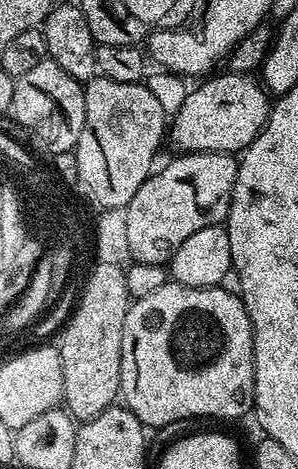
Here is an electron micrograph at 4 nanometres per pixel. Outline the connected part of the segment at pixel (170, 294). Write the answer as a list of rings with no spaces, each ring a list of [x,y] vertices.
[[[176,282],[164,284],[155,294],[138,296],[130,303],[129,313],[123,322],[123,346],[121,347],[121,391],[124,407],[130,408],[146,429],[161,428],[188,416],[214,416],[215,419],[237,420],[245,411],[254,407],[253,402],[253,327],[240,295],[216,288],[192,288]]]

